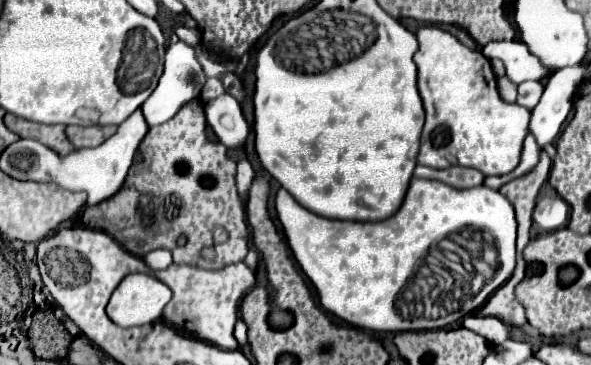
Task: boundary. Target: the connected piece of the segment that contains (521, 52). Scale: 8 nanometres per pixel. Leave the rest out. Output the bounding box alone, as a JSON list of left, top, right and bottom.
[482,41,546,85]

